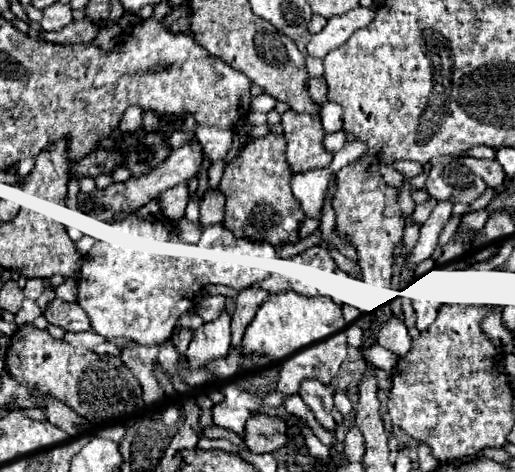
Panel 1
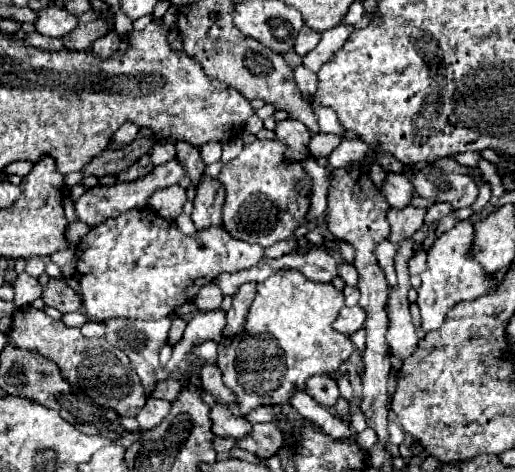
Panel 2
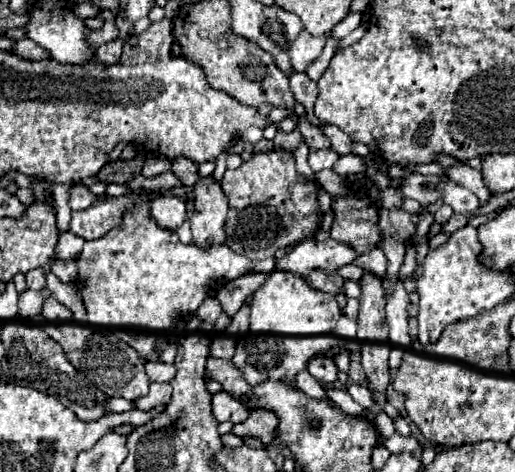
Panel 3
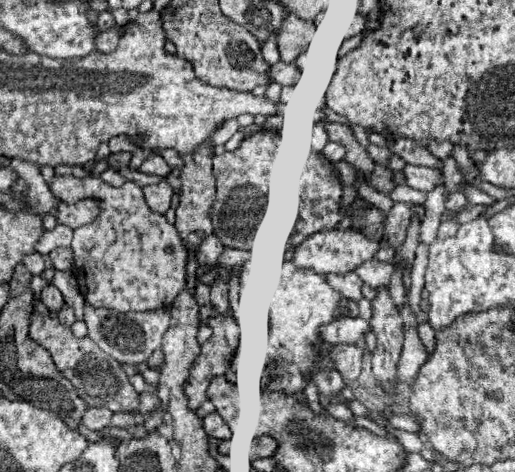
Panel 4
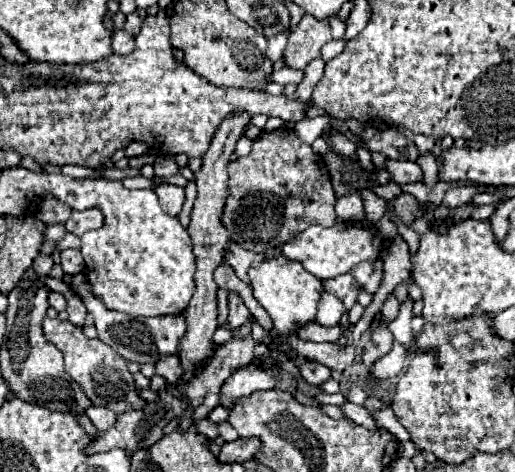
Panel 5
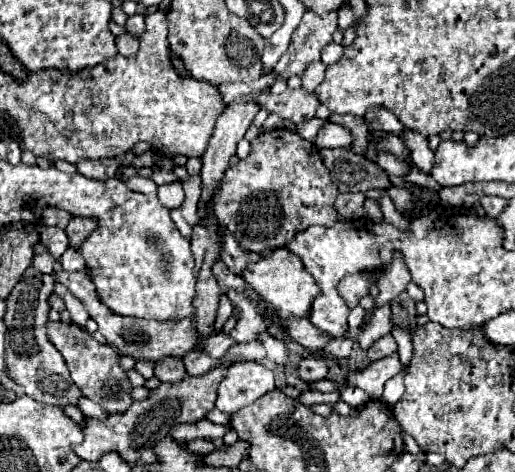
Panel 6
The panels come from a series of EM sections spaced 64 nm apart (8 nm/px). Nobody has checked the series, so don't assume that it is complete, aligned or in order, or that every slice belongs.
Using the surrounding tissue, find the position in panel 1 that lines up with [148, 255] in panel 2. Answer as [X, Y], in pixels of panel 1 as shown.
[151, 268]

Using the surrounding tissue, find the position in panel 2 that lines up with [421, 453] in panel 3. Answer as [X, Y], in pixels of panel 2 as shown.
[419, 468]

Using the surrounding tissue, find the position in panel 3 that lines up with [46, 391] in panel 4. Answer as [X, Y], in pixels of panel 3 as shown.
[59, 378]

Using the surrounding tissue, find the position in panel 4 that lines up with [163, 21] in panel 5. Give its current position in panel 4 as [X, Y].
[154, 19]

